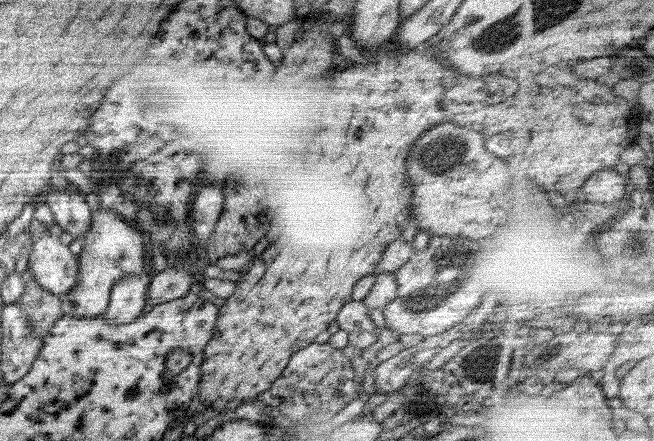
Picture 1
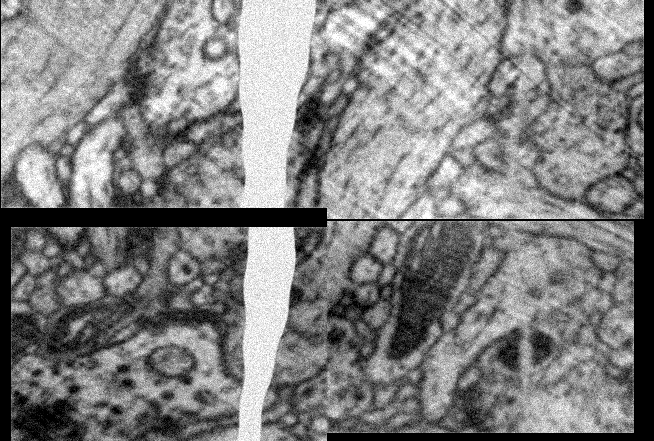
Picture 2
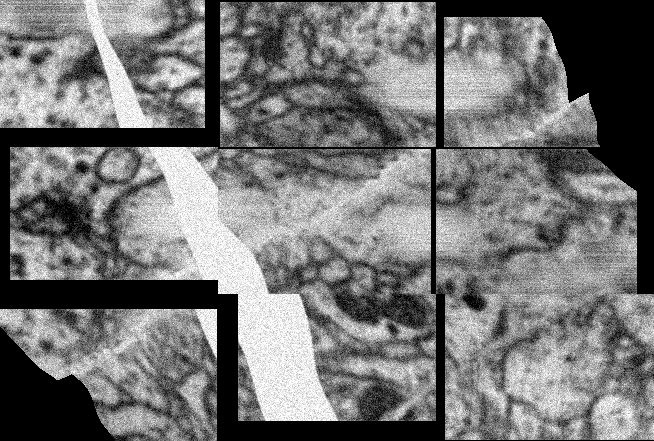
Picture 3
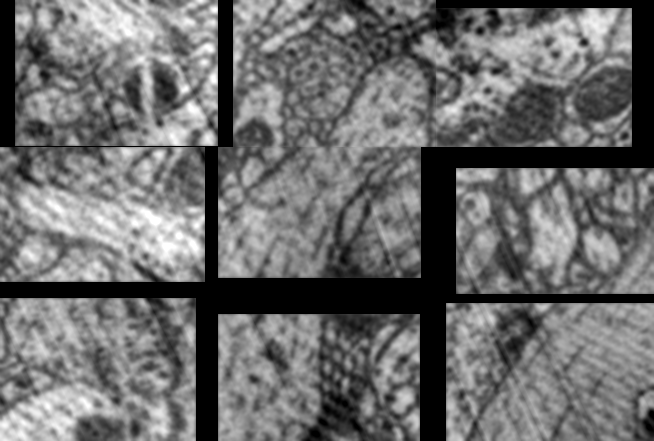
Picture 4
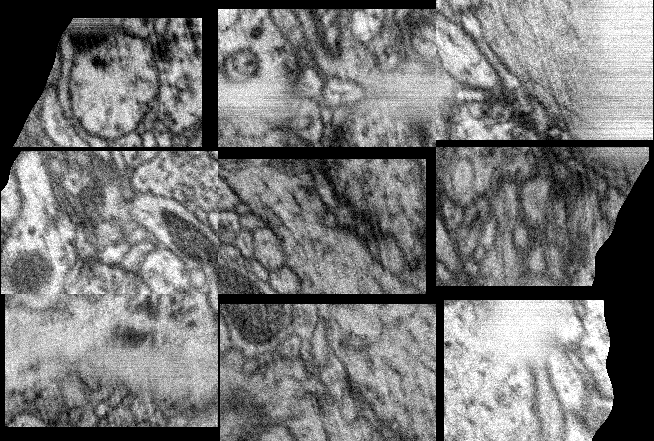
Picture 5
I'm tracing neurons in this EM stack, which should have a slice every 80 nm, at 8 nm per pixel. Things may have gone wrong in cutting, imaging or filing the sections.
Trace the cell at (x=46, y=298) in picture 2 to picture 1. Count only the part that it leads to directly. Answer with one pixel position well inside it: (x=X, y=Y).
(x=40, y=309)

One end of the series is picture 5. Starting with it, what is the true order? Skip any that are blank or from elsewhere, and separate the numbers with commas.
5, 2, 4, 3, 1

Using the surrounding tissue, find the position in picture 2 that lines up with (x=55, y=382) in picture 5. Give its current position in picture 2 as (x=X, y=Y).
(x=596, y=411)

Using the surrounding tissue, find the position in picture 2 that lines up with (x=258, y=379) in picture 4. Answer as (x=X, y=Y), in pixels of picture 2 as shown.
(x=411, y=97)

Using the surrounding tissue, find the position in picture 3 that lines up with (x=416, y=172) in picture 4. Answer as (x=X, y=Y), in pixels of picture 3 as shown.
(x=277, y=131)

